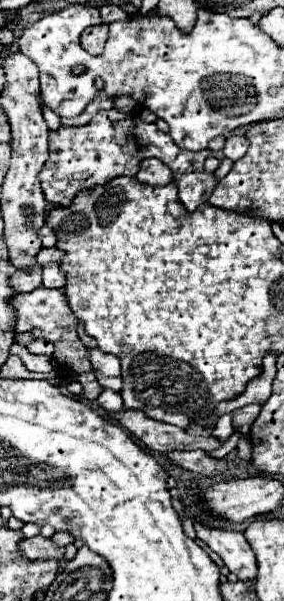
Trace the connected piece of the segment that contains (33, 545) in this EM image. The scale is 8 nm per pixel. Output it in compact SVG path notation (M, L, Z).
M35 536L31 540L23 538L19 542L19 546L21 546L21 552L25 552L25 556L31 561L41 560L41 558L57 558L57 560L61 560L63 554L65 554L63 546L55 546L51 542L51 538L43 538L43 536Z

